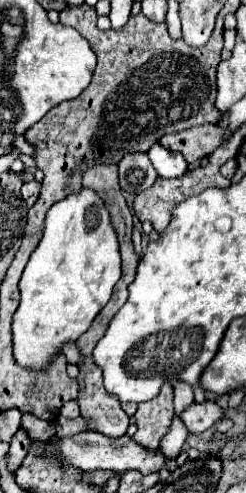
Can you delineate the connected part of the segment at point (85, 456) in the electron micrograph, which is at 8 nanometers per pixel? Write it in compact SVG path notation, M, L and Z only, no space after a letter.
M79 433L73 437L65 437L61 439L61 443L57 447L51 447L47 451L47 455L61 455L67 463L77 465L79 469L113 469L113 471L127 471L127 469L137 469L141 473L153 473L153 471L161 471L163 467L167 469L175 469L175 461L167 461L165 455L161 451L149 453L143 447L139 447L131 437L123 435L119 439L109 439L103 437L103 433Z

